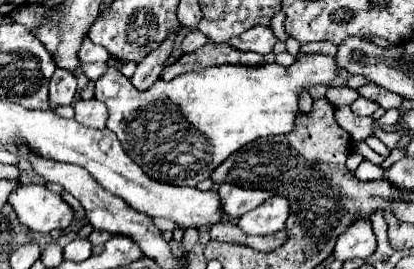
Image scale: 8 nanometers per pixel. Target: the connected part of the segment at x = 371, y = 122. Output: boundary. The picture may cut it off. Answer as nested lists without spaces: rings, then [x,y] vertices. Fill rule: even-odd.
[[[347,105],[337,107],[335,119],[351,135],[353,141],[364,141],[373,134],[373,128],[376,124],[376,120],[373,117],[359,117]]]

